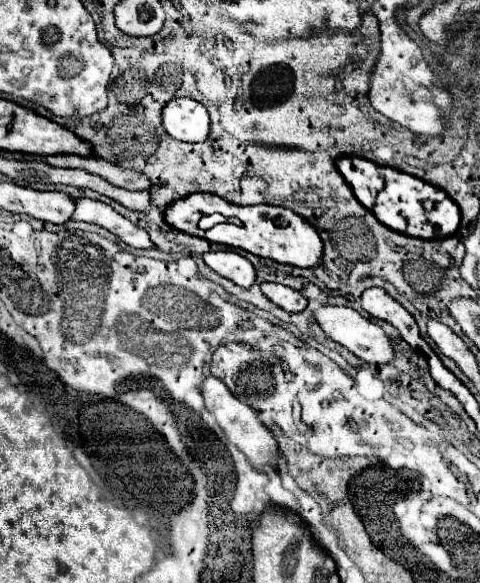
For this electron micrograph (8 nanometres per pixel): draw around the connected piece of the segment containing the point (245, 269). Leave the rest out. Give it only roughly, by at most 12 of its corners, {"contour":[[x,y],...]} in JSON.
{"contour":[[231,251],[205,253],[203,261],[221,277],[249,289],[255,267]]}

